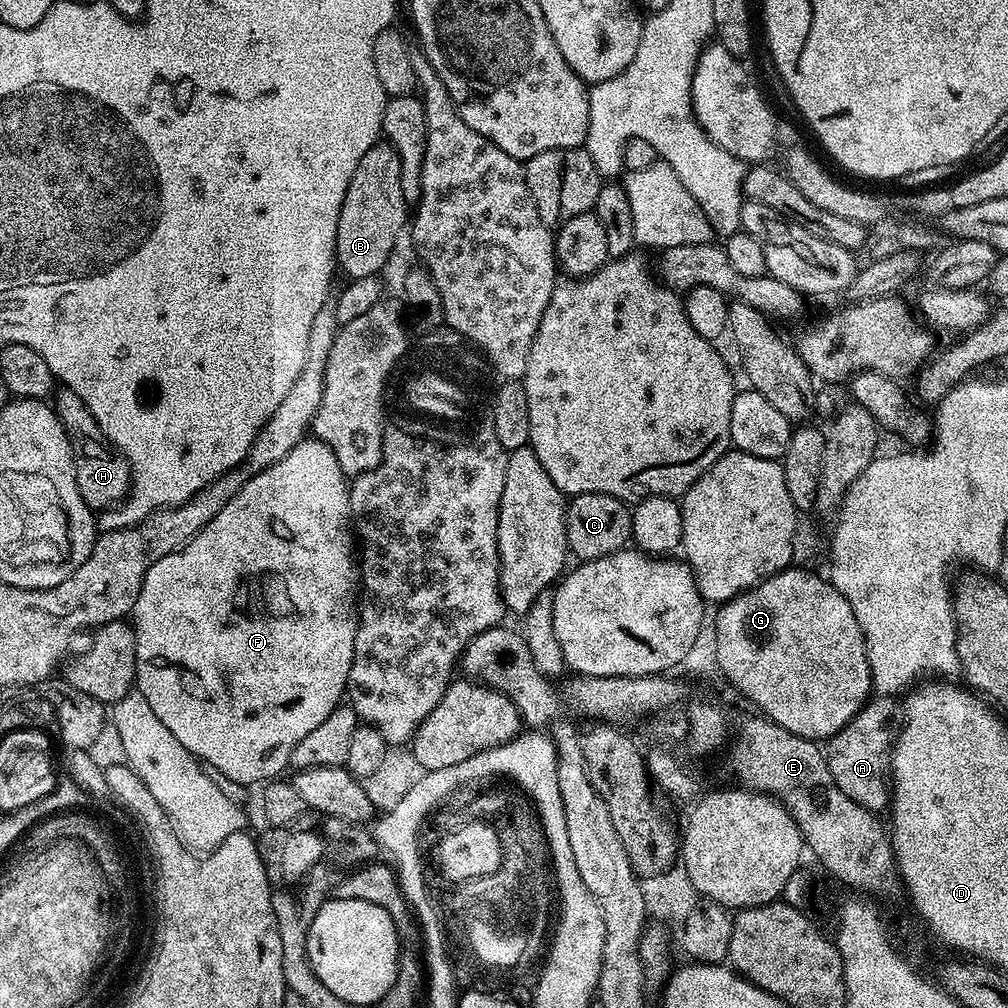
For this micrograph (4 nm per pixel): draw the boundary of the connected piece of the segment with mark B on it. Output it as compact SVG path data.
M377 142L374 146L370 146L370 150L366 150L366 154L362 154L362 162L358 162L358 170L354 170L354 178L350 178L350 186L346 186L346 198L341 200L342 210L338 214L338 228L336 229L336 263L339 271L345 272L345 277L357 280L358 278L366 278L367 276L376 276L384 268L384 263L392 256L392 251L396 248L396 239L400 236L400 231L405 231L406 221L410 216L410 206L404 200L402 194L402 166L398 154L393 150L392 145L387 142Z

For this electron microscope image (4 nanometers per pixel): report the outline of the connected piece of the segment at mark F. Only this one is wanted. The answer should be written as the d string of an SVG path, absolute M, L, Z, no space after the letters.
M306 438L301 444L294 446L294 450L290 450L290 454L286 454L286 458L282 458L282 462L278 462L274 466L262 470L254 478L250 478L246 482L246 486L242 486L242 490L238 490L238 494L234 494L234 498L230 498L230 502L226 502L226 506L222 506L222 510L218 510L216 517L189 544L182 546L174 554L166 554L166 558L158 558L158 562L154 562L154 566L150 566L150 570L146 570L146 578L142 582L140 593L130 613L130 623L136 629L135 687L142 694L142 698L146 698L146 702L150 702L150 710L154 710L154 714L158 714L160 721L166 725L166 730L170 730L170 734L174 734L174 738L178 738L178 742L182 742L182 746L186 746L186 750L190 750L192 756L199 761L213 765L226 778L230 778L234 782L242 782L245 786L253 786L252 784L260 786L265 782L277 779L283 773L280 771L284 767L286 769L289 767L294 754L294 746L298 746L298 742L302 742L302 738L306 738L306 734L312 733L328 717L330 710L334 710L345 699L350 670L356 653L358 597L362 592L358 552L354 547L354 525L350 519L348 506L349 487L350 484L344 475L344 471L338 466L338 458L334 458L334 450L330 450L330 446L326 446L318 439Z

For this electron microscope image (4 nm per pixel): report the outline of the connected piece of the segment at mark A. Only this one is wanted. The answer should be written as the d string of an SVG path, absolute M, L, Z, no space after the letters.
M873 695L860 713L842 730L835 732L826 744L830 774L838 790L867 812L883 813L883 808L885 811L890 804L890 745L897 720L897 701L890 696Z

